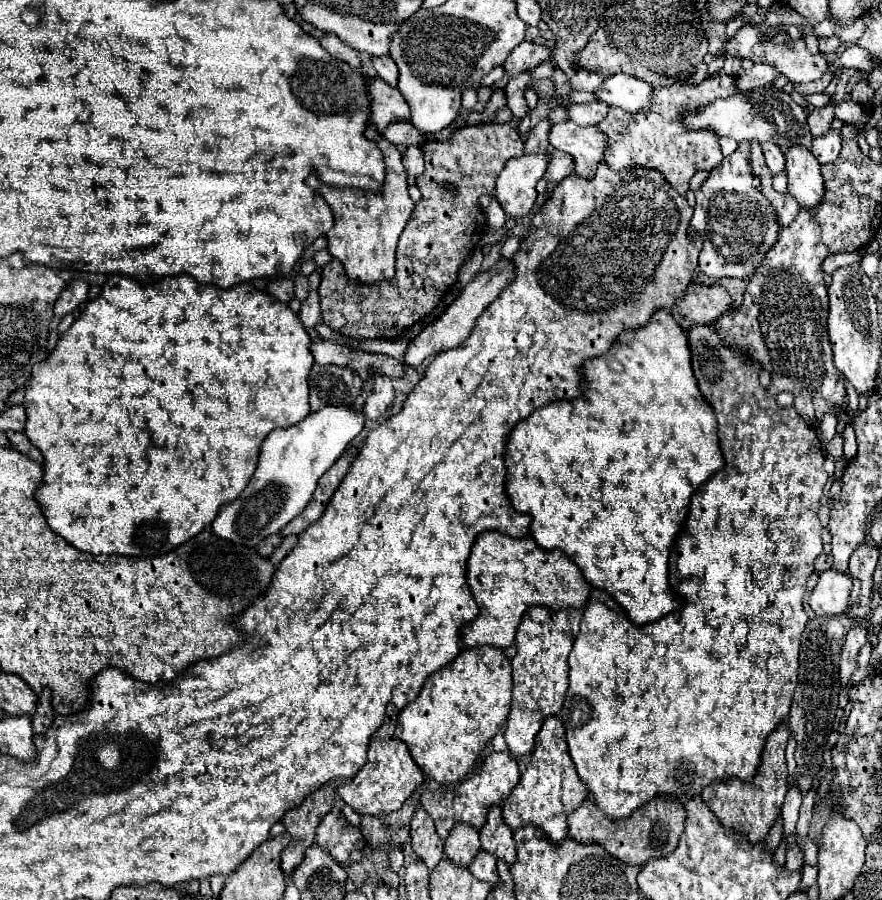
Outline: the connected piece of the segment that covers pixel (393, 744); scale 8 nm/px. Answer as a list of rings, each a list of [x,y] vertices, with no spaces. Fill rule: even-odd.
[[[389,705],[383,725],[377,729],[377,733],[369,743],[367,763],[359,769],[359,773],[351,779],[351,783],[337,789],[337,795],[359,815],[381,815],[399,811],[403,803],[411,797],[411,793],[423,783],[423,773],[411,759],[407,745],[393,735],[395,723],[397,723],[397,709]]]

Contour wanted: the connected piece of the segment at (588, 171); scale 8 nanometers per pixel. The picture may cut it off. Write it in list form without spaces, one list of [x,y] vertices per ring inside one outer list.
[[[573,121],[553,125],[549,143],[575,159],[575,173],[583,179],[595,177],[597,165],[605,161],[605,151],[611,145],[609,137],[597,127],[579,127]]]

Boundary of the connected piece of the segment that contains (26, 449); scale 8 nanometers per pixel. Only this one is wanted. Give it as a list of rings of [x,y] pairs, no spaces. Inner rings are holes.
[[[9,431],[9,433],[7,433],[7,437],[9,437],[9,441],[13,443],[13,447],[15,447],[17,451],[21,451],[23,455],[27,455],[27,457],[31,457],[31,459],[35,459],[35,461],[43,463],[43,453],[41,453],[37,447],[33,447],[33,443],[27,439],[27,435],[25,435],[25,433]]]

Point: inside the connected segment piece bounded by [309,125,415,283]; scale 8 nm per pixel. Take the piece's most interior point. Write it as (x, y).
(367, 226)

